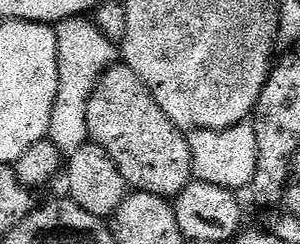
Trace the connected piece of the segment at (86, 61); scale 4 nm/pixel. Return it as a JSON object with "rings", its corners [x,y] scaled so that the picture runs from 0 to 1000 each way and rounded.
{"rings":[[[233,70],[183,102],[193,197],[190,402],[163,492],[157,561],[230,639],[297,578],[290,533],[290,451],[303,385],[313,381],[340,299],[390,258],[393,197],[310,86],[283,70]]]}

